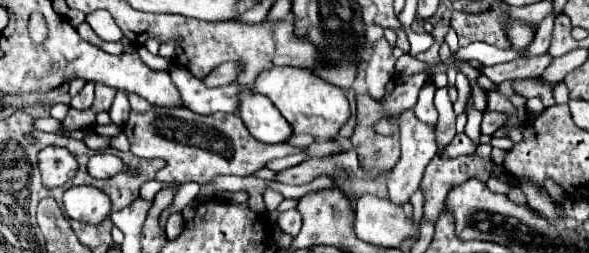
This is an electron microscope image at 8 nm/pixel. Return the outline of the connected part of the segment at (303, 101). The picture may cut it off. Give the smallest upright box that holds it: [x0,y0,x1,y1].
[252,67,350,141]

